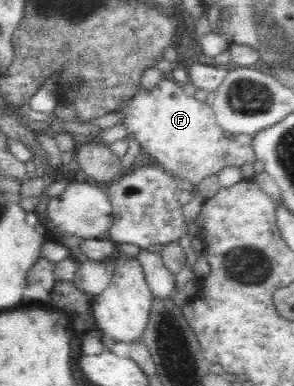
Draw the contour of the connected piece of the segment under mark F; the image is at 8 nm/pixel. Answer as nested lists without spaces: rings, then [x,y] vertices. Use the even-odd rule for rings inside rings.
[[[169,75],[150,90],[140,85],[137,92],[131,96],[131,100],[123,102],[115,112],[121,113],[118,125],[122,125],[126,131],[125,141],[132,138],[137,141],[141,149],[136,164],[139,164],[139,160],[149,162],[187,180],[193,186],[207,177],[217,175],[227,166],[241,167],[245,163],[253,163],[257,160],[251,147],[250,135],[233,134],[223,130],[215,122],[215,112],[207,103],[187,96],[183,91],[183,85],[173,81]]]

